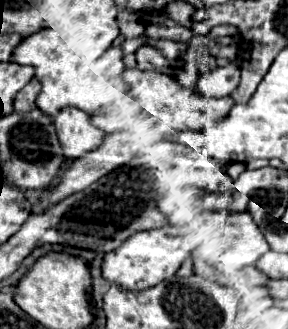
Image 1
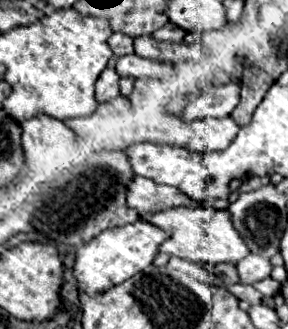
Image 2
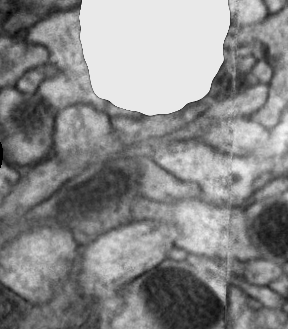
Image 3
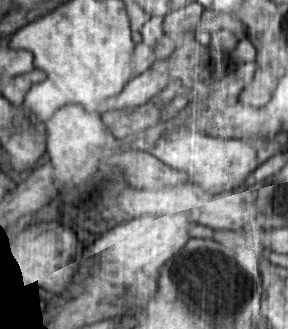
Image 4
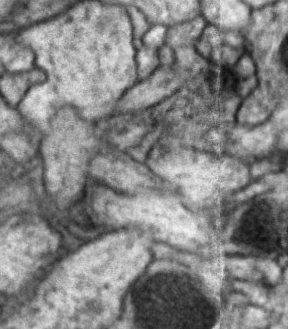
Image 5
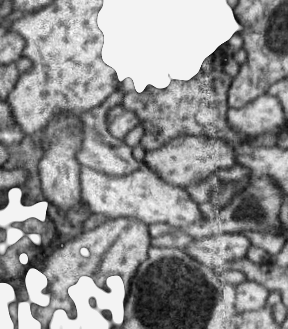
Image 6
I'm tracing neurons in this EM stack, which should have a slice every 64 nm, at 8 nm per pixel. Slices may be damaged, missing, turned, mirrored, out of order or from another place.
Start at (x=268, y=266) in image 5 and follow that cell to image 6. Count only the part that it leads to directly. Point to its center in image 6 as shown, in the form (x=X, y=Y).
(x=273, y=243)

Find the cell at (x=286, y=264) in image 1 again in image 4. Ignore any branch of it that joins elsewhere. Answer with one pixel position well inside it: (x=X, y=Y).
(x=285, y=241)

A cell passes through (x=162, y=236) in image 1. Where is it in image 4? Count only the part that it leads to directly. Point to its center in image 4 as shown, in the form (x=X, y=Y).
(x=128, y=272)

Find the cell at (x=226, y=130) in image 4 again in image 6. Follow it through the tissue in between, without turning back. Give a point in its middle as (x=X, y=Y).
(x=265, y=115)

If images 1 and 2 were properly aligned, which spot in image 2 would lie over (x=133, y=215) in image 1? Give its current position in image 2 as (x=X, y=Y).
(x=109, y=207)

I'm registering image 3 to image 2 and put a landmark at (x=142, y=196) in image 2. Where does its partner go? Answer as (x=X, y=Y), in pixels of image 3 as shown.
(x=163, y=191)

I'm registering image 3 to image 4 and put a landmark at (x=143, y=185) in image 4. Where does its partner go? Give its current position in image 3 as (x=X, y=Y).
(x=143, y=192)

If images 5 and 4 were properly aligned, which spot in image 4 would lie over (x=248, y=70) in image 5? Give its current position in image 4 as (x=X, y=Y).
(x=248, y=53)

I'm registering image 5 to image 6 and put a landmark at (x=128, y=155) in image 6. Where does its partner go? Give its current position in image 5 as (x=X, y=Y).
(x=133, y=170)

